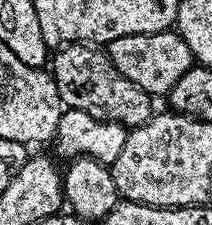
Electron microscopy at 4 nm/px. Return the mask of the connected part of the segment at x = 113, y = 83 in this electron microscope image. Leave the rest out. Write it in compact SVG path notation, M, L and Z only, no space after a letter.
M67 44L53 55L52 77L63 107L88 112L96 120L115 122L127 128L142 126L155 113L151 95L145 94L128 76L120 76L109 53L94 44Z

